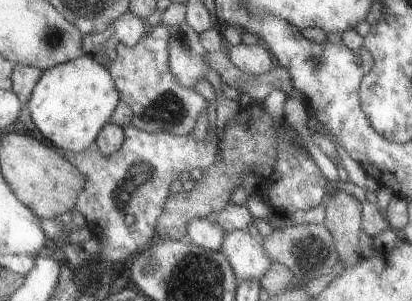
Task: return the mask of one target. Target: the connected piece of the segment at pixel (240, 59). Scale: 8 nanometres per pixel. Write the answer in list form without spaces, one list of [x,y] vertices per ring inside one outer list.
[[[242,41],[229,48],[228,56],[235,67],[248,73],[249,76],[265,74],[273,67],[271,65],[273,53],[264,44],[249,45]]]

